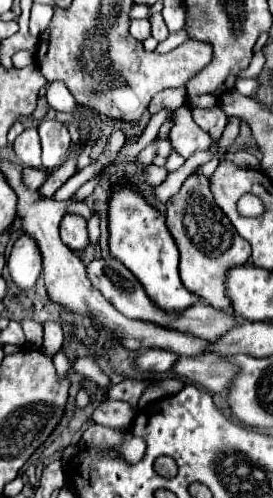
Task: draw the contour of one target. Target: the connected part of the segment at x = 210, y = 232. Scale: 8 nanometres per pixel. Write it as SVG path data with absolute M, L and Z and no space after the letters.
M192 173L184 181L182 189L168 199L166 209L168 229L180 249L180 277L184 287L196 293L214 309L236 315L234 309L230 309L232 305L226 295L226 273L232 267L248 263L250 243L238 235L234 225L230 225L230 219L214 205L208 179Z

